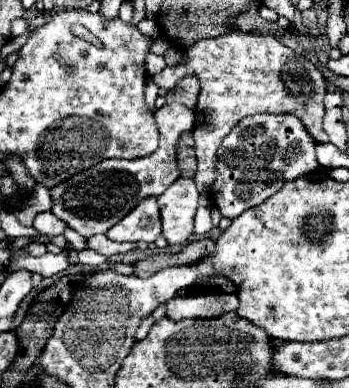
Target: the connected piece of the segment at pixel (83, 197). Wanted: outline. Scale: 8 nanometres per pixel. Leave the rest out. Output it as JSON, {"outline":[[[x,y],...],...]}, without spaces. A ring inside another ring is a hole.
{"outline":[[[167,103],[165,107],[155,111],[155,123],[163,123],[163,141],[159,143],[155,153],[131,161],[101,161],[99,165],[93,165],[91,169],[51,187],[51,213],[65,221],[73,231],[89,239],[93,235],[107,233],[129,211],[133,211],[141,203],[141,199],[161,195],[181,175],[177,169],[177,141],[181,133],[193,129],[195,113],[181,103]]]}

